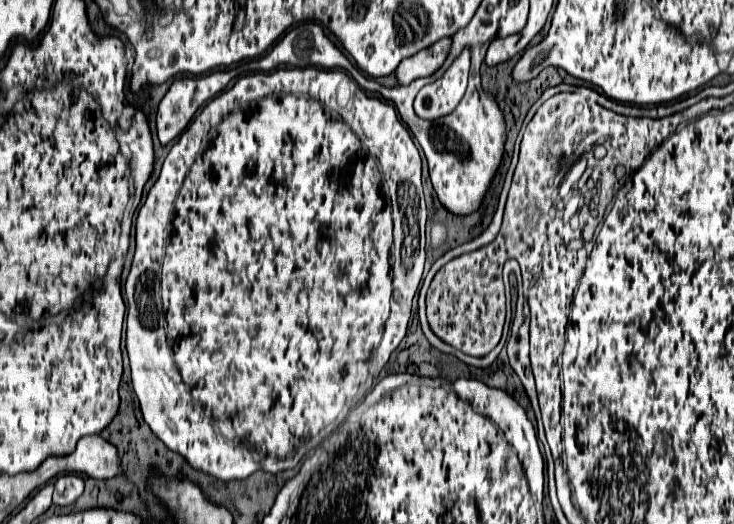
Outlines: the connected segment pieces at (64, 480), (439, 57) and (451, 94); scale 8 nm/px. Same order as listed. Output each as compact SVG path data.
M59 475L55 479L55 493L53 493L53 505L65 507L75 503L83 493L83 479L77 475Z
M439 39L431 47L415 53L413 57L403 59L395 71L397 85L409 85L419 77L427 77L433 71L437 71L449 53L449 45L451 45L451 39Z
M463 49L461 55L453 61L453 65L443 73L443 77L425 85L417 93L413 103L415 113L423 119L439 119L443 115L449 115L465 93L469 65L471 51Z

